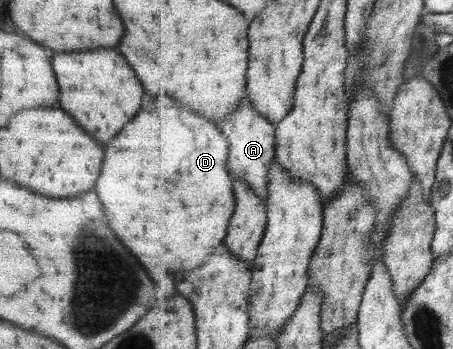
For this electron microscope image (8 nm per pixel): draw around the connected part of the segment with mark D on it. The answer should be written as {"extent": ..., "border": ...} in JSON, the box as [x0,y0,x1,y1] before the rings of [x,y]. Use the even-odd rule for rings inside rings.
{"extent":[95,99,236,279],"border":[[[151,99],[149,101],[143,101],[143,107],[137,111],[137,115],[133,117],[133,121],[129,121],[117,135],[115,139],[111,139],[107,145],[105,145],[105,155],[103,155],[103,163],[101,163],[101,173],[95,181],[95,195],[97,199],[101,201],[101,207],[103,207],[103,215],[105,215],[105,221],[107,225],[111,227],[111,231],[115,233],[115,237],[121,241],[121,245],[139,261],[139,265],[145,269],[145,273],[149,275],[149,279],[153,279],[153,275],[175,275],[179,274],[179,271],[191,271],[201,265],[205,264],[207,260],[211,258],[211,255],[215,252],[215,249],[219,248],[221,243],[224,243],[224,239],[228,234],[228,229],[232,217],[236,210],[236,195],[234,194],[234,179],[229,170],[229,158],[230,158],[230,143],[226,135],[223,135],[215,123],[211,123],[209,119],[203,119],[199,115],[195,115],[195,111],[191,111],[189,107],[179,107],[179,103],[175,99],[153,99],[153,115],[151,115]]]}

